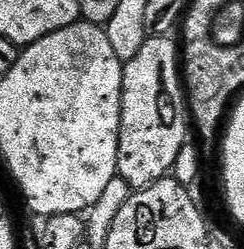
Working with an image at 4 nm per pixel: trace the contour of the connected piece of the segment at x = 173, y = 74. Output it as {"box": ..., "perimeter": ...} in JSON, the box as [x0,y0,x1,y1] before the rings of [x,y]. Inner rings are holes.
{"box":[118,35,192,190],"perimeter":[[[151,35],[142,47],[140,54],[136,54],[136,58],[125,61],[124,69],[122,72],[122,138],[120,140],[120,146],[118,147],[118,175],[122,176],[124,179],[130,183],[134,190],[141,190],[146,188],[149,184],[155,184],[158,180],[167,179],[173,173],[174,163],[176,158],[180,154],[180,150],[184,145],[188,143],[188,137],[186,136],[189,132],[192,132],[192,117],[188,111],[188,93],[184,87],[184,68],[180,60],[180,44],[177,39],[171,38],[170,36],[156,36]],[[150,52],[150,64],[142,64],[148,58]]]}

